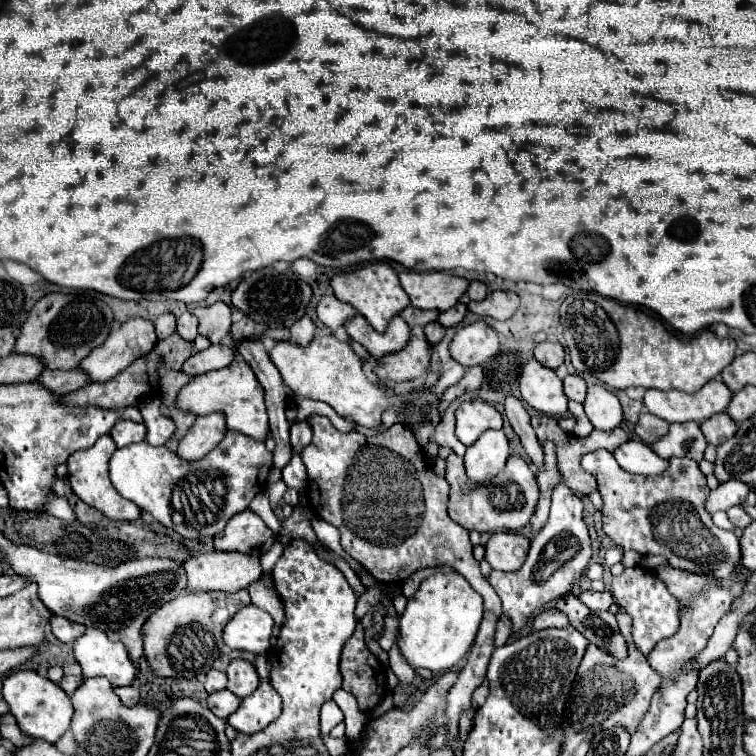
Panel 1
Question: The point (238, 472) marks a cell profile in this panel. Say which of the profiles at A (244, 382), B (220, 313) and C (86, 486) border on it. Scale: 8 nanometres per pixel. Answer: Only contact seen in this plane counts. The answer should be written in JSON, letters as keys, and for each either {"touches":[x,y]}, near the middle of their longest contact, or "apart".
{"A":{"touches":[246,435]},"B":"apart","C":{"touches":[116,489]}}

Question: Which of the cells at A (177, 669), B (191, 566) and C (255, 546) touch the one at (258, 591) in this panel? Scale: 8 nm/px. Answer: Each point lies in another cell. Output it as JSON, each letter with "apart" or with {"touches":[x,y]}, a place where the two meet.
{"A":{"touches":[249,595]},"B":{"touches":[254,582]},"C":"apart"}

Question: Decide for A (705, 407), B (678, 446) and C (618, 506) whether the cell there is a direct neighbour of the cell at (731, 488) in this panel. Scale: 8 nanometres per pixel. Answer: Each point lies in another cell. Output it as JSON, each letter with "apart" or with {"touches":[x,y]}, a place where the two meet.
{"A":"apart","B":"apart","C":{"touches":[704,504]}}

